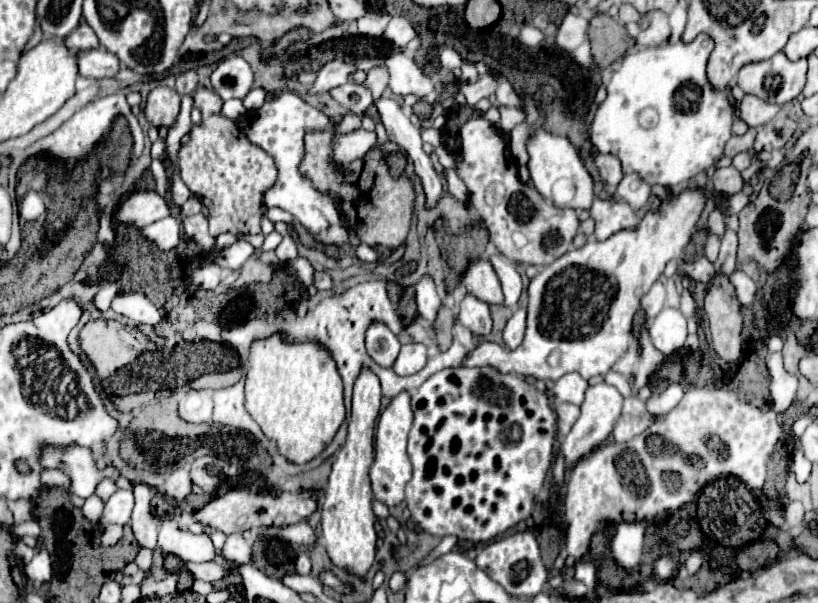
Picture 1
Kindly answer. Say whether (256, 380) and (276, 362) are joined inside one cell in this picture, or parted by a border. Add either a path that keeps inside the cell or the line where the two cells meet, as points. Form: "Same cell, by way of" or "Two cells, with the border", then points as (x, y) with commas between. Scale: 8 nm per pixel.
Same cell, by way of (266, 370)

